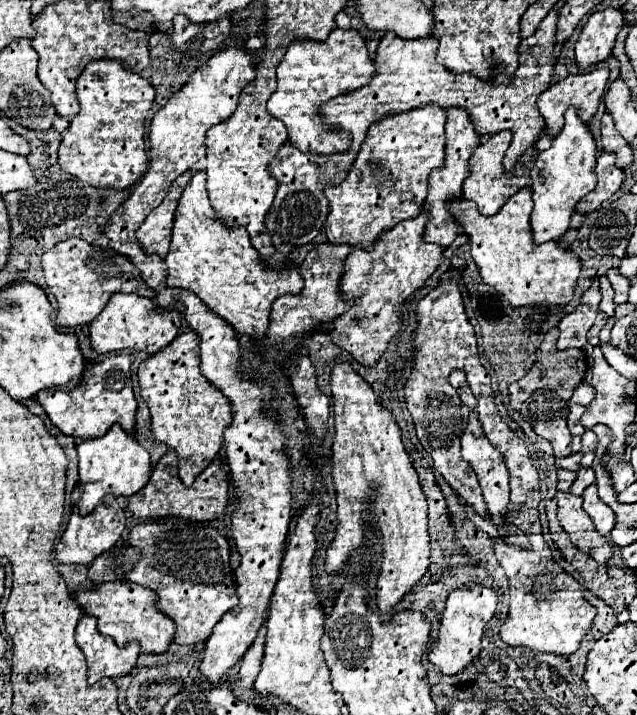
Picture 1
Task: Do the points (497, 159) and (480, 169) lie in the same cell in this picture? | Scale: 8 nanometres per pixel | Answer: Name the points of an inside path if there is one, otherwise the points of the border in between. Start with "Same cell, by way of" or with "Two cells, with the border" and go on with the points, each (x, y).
Same cell, by way of (488, 166)

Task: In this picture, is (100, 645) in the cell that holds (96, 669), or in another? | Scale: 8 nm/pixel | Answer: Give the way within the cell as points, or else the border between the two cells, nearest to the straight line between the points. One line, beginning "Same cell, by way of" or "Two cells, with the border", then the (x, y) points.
Same cell, by way of (99, 665)

